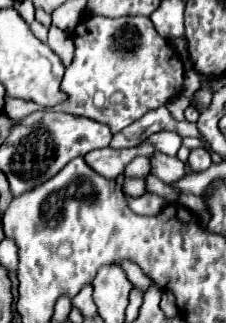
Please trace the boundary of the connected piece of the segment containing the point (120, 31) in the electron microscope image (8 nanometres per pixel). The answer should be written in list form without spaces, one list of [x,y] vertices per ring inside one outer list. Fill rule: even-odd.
[[[84,16],[74,28],[72,40],[76,50],[62,80],[68,102],[50,110],[86,116],[108,124],[112,132],[120,132],[146,112],[164,106],[172,96],[180,94],[184,86],[184,64],[180,56],[172,44],[156,32],[148,16]],[[96,92],[104,94],[104,102],[92,102]]]

